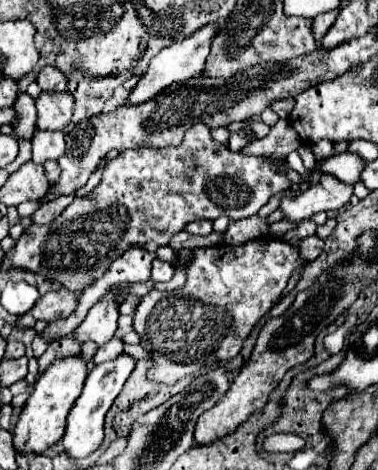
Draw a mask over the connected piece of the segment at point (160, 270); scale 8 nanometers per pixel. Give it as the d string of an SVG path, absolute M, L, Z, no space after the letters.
M159 258L153 260L153 272L151 272L153 282L169 282L173 274L175 274L175 268L171 262L163 262Z

